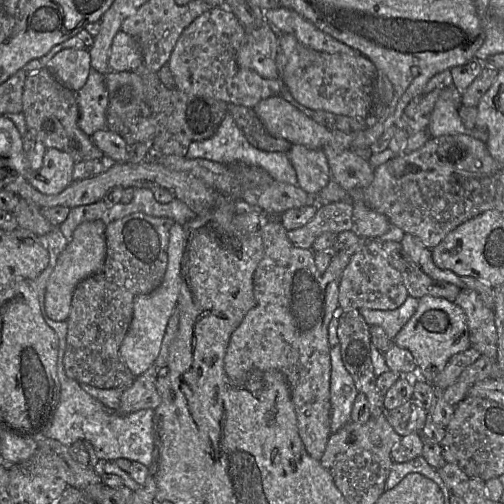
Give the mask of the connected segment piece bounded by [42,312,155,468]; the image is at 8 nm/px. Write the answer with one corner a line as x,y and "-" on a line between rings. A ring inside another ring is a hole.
47,312
42,313
46,323
57,333
59,351
57,374
61,385
60,401
45,435
55,439
68,448
79,440
90,442
100,459
114,461
125,458
131,462
139,462
149,468
153,462
154,451
154,415
153,409
142,409
134,413
122,415
116,410
105,407
98,400
86,393
76,380
69,378
64,370
64,353
66,350
68,322
52,320

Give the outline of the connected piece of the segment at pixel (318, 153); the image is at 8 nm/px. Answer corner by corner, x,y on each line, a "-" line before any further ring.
291,145
287,157
296,172
297,185
310,196
317,195
330,181
329,166
322,149

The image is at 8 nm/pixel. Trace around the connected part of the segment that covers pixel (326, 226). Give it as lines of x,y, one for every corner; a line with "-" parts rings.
351,201
318,205
315,216
303,227
287,231
291,243
302,249
312,249
315,239
324,232
340,234
353,230

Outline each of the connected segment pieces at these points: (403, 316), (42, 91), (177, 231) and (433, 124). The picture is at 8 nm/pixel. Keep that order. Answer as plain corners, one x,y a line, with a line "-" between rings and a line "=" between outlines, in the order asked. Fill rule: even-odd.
408,295
404,303
395,310
358,309
367,325
380,326
391,340
408,322
418,307
418,299
=
47,68
27,76
23,91
23,110
28,130
33,132
48,148
69,153
75,162
106,159
104,153
92,142
91,136
78,126
79,106
76,92
63,85
=
175,223
170,229
167,248
168,263
162,283
151,293
134,300
134,313
130,328
120,346
119,356
131,373
138,377
145,373
157,359
169,320
177,306
181,290
181,263
186,245
183,225
=
453,85
445,86
434,106
428,127
430,137
440,137
451,134
467,134
486,143
488,133
486,130
467,129
458,113
458,93

